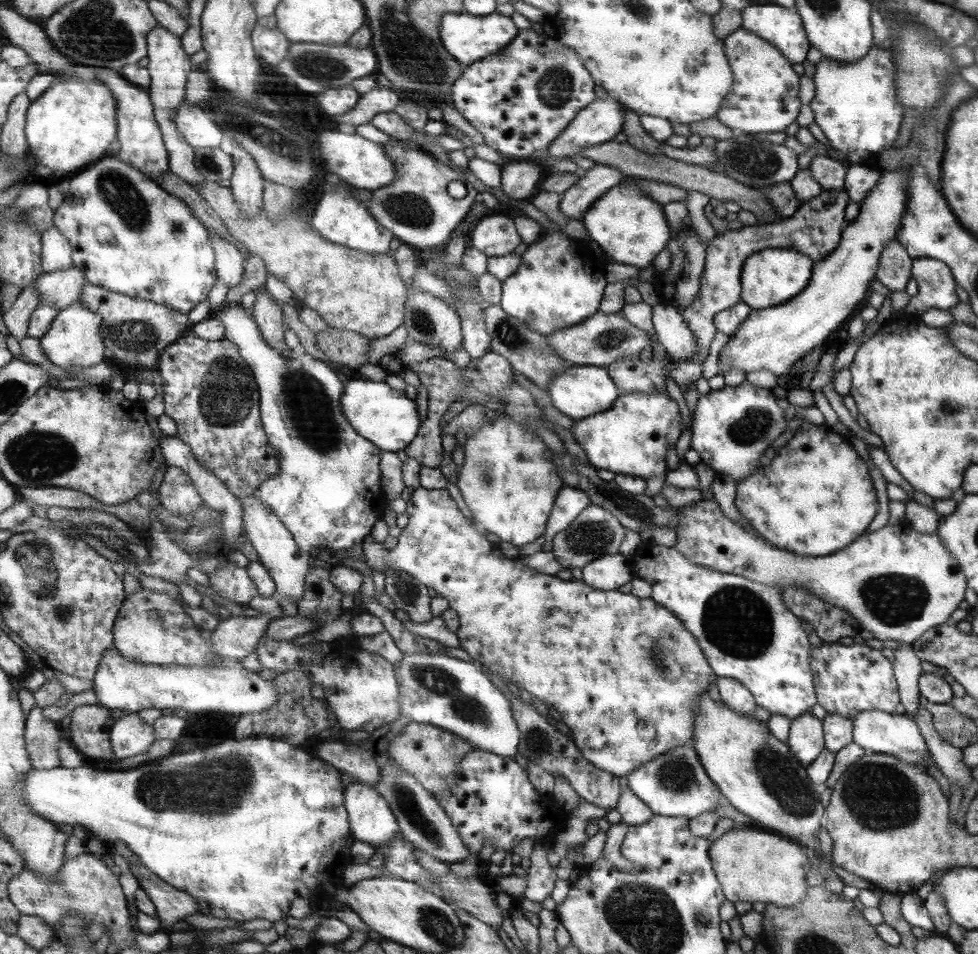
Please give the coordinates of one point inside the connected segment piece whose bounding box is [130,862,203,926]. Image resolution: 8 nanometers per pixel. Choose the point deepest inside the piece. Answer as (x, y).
(172, 905)

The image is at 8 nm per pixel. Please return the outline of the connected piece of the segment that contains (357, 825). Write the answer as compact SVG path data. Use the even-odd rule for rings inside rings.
M350 783L345 791L345 802L356 840L376 848L400 835L398 820L387 799L371 785Z

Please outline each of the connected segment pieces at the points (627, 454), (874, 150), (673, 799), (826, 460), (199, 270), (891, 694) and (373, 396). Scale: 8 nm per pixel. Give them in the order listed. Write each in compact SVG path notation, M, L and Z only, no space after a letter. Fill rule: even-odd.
M627 392L618 396L618 400L611 409L574 421L571 430L574 440L586 452L592 466L610 470L616 475L634 475L647 480L651 476L667 474L669 469L665 454L670 444L675 448L679 436L684 436L684 408L680 408L680 404L672 400L666 392L659 392L659 394Z
M876 45L858 62L826 58L815 66L816 93L809 106L832 148L841 150L852 165L875 167L877 156L894 146L902 124L903 104L896 88L895 58Z
M685 744L675 748L672 752L661 755L658 759L651 760L636 771L627 775L628 787L644 804L650 808L654 815L678 817L684 816L688 820L704 814L717 814L716 810L723 802L724 796L719 791L714 781L707 775L699 753L696 752L693 744Z
M804 421L770 464L736 484L735 508L756 530L758 537L770 545L798 555L826 556L853 544L858 536L866 533L878 512L878 496L868 466L860 460L844 435L836 434L827 424Z
M109 154L93 163L82 174L72 178L65 201L55 211L55 226L74 246L75 266L82 268L87 279L112 292L155 301L184 314L196 308L218 282L215 271L215 247L206 225L182 200L125 163L119 156Z
M836 642L813 646L810 666L818 689L819 705L826 709L827 714L839 714L850 719L864 711L879 710L892 714L901 704L893 662L886 659L882 651L868 645Z
M360 377L348 379L342 396L342 411L360 436L384 451L397 453L404 450L415 440L422 426L415 400L409 399L405 390L393 389L386 382Z

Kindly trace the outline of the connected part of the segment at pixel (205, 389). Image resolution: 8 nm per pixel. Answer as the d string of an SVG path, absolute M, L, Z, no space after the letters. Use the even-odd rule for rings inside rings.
M190 332L162 352L157 371L163 380L164 415L176 423L175 437L187 444L196 460L217 476L234 496L255 494L262 483L280 472L276 449L263 427L258 382L237 344L226 338L204 340Z

